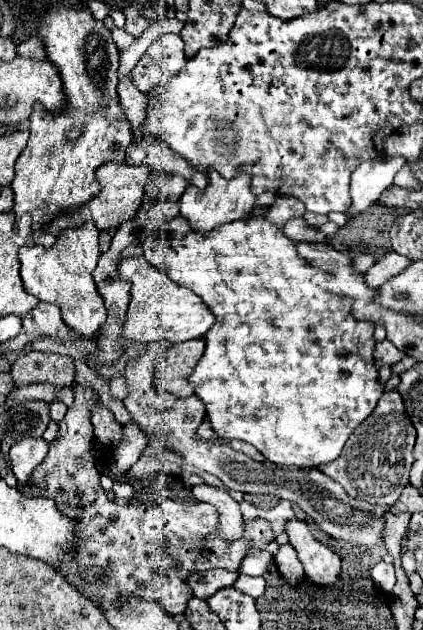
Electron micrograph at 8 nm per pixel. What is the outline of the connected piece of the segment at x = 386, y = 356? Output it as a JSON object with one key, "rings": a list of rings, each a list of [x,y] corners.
{"rings":[[[385,339],[385,341],[381,341],[381,343],[375,345],[373,357],[375,357],[377,365],[381,367],[381,365],[393,365],[393,363],[401,361],[405,355],[403,355],[403,351],[399,351],[391,341]]]}

